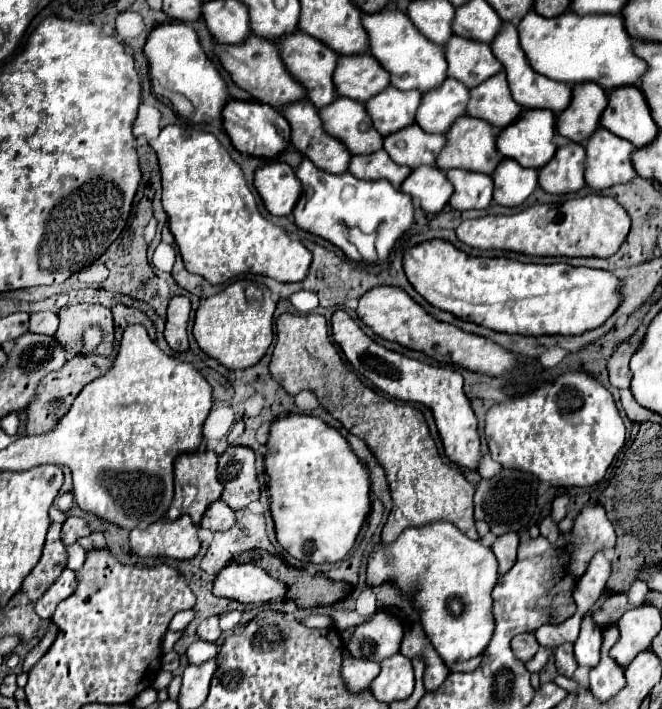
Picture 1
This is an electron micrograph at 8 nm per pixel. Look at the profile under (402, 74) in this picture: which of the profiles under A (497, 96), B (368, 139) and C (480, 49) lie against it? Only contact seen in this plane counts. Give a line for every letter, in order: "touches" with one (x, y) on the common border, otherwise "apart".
A: apart
B: apart
C: touches (446, 61)

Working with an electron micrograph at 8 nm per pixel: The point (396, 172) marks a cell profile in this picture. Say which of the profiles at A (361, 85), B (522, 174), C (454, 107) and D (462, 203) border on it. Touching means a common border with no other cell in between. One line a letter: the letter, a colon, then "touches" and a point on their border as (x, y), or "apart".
A: apart
B: apart
C: apart
D: apart

